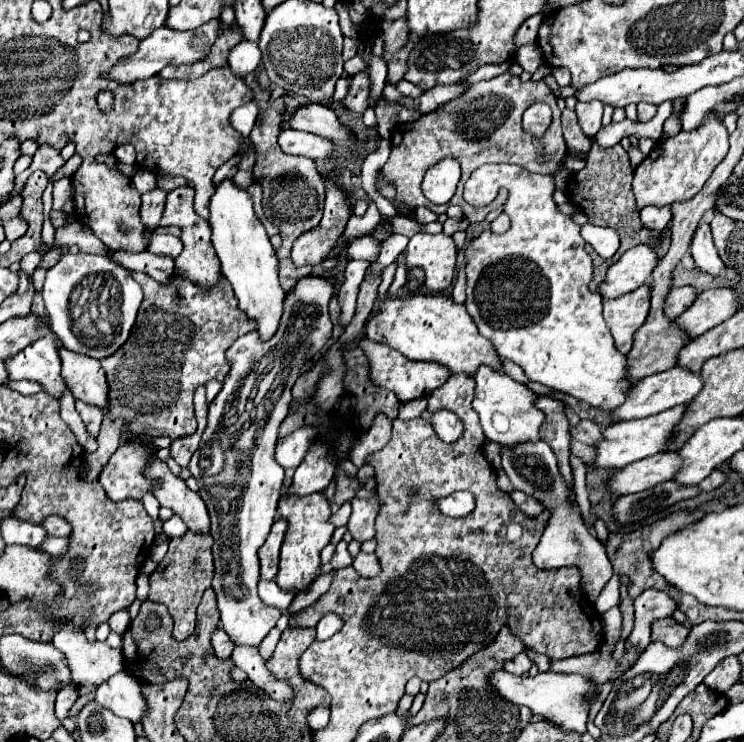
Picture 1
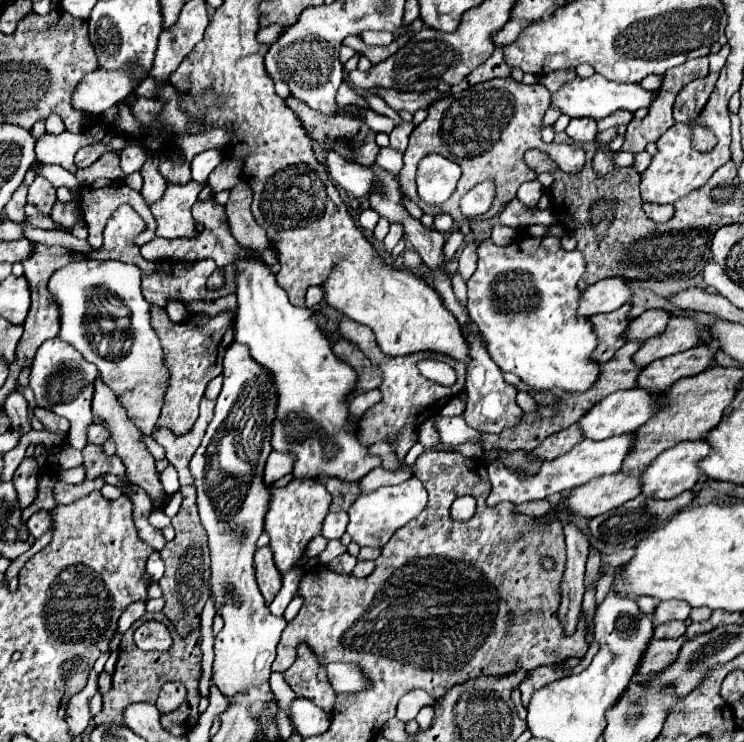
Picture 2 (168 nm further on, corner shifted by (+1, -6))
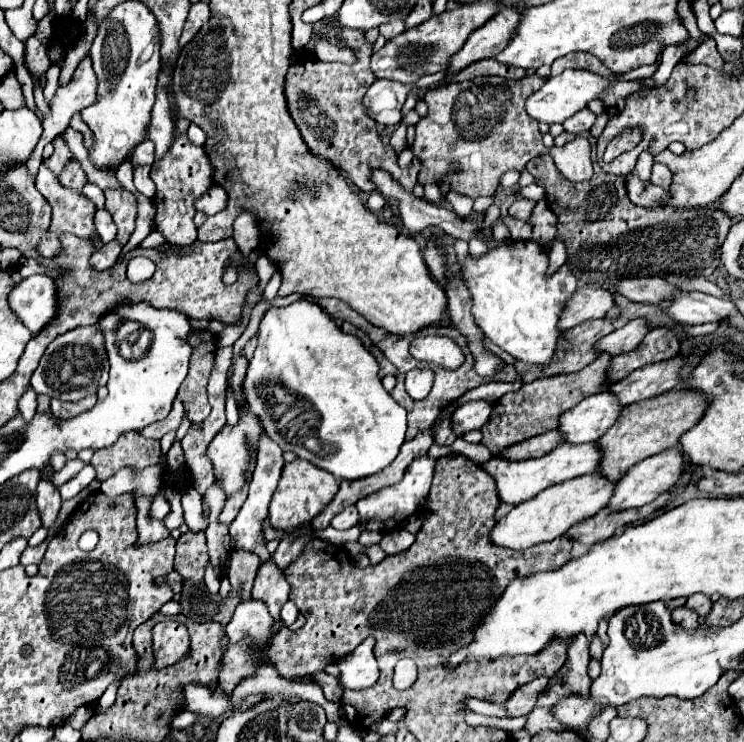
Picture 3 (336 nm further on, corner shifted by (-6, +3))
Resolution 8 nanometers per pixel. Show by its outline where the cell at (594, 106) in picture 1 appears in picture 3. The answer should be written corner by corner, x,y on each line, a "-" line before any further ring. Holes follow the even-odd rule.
587,108
587,110
579,110
579,114
573,114
571,118
567,118
563,122
563,128
565,128
565,132
571,132
571,134
583,134
583,132
589,132
593,122
595,122
595,114

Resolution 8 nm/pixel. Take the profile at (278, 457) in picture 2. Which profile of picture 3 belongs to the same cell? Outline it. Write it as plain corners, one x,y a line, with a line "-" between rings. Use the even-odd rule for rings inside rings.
265,434
259,436
259,452
257,452
257,466
255,466
255,472
253,472
253,480
251,480
251,486
249,486
249,498
247,502
243,504
241,512
237,514
237,518
233,520
233,524
229,526
229,534
231,534
231,544
233,548
243,548
243,550
251,550
255,552
263,562
269,560
269,552
263,544
263,520
265,520
265,514
267,514
267,508
269,508
269,502
271,502
271,496
277,488
277,482
279,482
279,476
281,476
281,470
283,470
283,450
279,446
275,446
275,442
271,442
271,438
267,438

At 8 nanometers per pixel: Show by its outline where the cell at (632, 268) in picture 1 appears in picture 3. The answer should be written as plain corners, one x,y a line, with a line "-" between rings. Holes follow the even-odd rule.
583,284
571,296
571,302
567,302
563,318
559,318
559,330
567,332
585,320
603,318
611,308
613,308
613,294
601,290
599,286

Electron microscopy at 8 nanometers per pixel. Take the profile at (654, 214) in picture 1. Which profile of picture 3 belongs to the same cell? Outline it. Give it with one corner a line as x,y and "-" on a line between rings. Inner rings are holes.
635,174
625,176
625,186
627,186
629,200
637,206
643,206
643,208
657,208
661,202
665,202
669,198
667,190
653,186
651,182
643,182

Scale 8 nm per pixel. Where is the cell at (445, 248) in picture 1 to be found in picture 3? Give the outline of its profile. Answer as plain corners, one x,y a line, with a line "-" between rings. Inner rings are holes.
449,192
445,198
447,198
447,202
453,206
453,210
457,214
461,214
463,218
469,218
469,214
473,210
473,200
471,198
467,198
463,194
455,194
455,192

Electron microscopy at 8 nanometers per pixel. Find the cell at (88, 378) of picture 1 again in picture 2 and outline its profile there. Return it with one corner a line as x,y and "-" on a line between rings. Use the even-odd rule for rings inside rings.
96,379
96,387
94,387
94,397
92,397
92,415
98,417
102,423
106,423
108,431
110,431
110,439
116,443
116,455
122,459
124,467
126,467
126,475
130,483
136,483
136,487
144,487
144,491
148,491
154,509
162,511
166,507
166,503
170,501
170,495
164,491
162,481
160,481
160,473
154,467
154,457
148,451
146,443
142,441
144,433
136,427
136,423
132,423
132,419
128,419
128,413
124,411
124,407
120,407
120,399
116,399
116,393
106,387
102,383
102,379

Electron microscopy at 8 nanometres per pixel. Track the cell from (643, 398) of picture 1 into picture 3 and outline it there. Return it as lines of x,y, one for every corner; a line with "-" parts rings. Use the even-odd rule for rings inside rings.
599,392
581,400
577,406
559,416
557,430
563,436
563,442
583,444
595,442
605,434
609,426
619,418
621,406
611,392

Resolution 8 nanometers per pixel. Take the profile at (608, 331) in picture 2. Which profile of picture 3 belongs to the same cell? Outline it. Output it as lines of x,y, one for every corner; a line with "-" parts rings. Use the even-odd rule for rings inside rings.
599,318
591,322
583,322
565,334
567,350
559,350
559,358
551,362
551,366
543,366
545,376
569,374
583,370
589,362
593,362
599,354
593,350
593,344
613,332
613,320

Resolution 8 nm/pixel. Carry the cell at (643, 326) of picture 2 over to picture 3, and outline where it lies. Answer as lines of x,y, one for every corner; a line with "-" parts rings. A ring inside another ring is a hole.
643,318
631,320
625,326
613,330
605,338
601,338
599,340
599,352
605,352
609,356
627,354
627,352
631,352
645,338
647,332
649,332
649,328
647,328

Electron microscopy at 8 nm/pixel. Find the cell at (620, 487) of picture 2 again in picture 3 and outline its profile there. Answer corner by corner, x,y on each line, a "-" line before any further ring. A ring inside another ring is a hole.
587,474
575,480
567,480
563,484
555,484
543,494
517,504
507,516
503,516
491,530
491,542
495,546
505,546
511,550
527,550
541,542
551,542
563,536
573,524
591,518
599,510
603,510
615,490
615,482
609,482
601,474

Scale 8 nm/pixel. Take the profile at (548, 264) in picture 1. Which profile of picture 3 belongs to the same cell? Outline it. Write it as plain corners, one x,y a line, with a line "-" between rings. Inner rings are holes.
515,241
511,246
501,246
487,250
483,256
467,256
465,262
461,264
461,280
467,286
473,306
471,314
475,318
475,324
505,352
509,352
515,360
523,360
529,364
539,364
545,366
551,362
555,354
557,340
561,338
561,332
557,330
557,320
559,312
563,310
565,302
573,296
577,290
577,278
571,274
567,266
561,266
551,278
545,278
549,258
545,250
531,242

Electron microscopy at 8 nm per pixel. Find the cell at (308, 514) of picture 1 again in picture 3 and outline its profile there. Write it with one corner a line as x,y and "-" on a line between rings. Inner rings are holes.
295,458
293,462
283,466
279,486
275,488
275,494
271,498
271,504
269,504
271,524
291,534
303,522
311,522
333,500
337,486
339,482
335,480
333,474
327,474
325,470
319,470
317,466
311,466
311,462
303,462
301,458

